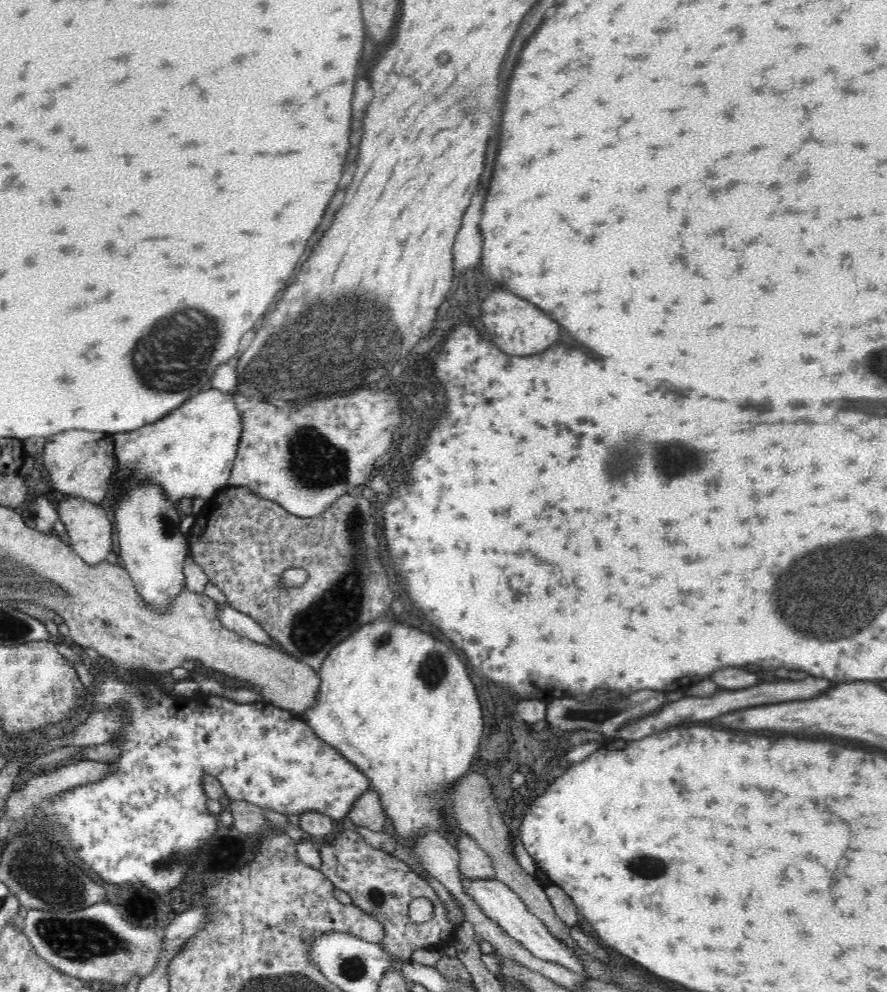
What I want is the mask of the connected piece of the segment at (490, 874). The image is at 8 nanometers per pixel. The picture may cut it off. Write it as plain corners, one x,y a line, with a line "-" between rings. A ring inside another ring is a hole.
463,834
458,838
460,856
459,869
462,876
468,879
494,879
495,872
492,860
470,835

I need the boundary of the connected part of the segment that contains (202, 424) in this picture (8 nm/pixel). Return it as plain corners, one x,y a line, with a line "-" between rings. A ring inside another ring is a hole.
206,390
182,404
170,416
146,424
134,432
114,436
115,469
122,480
150,481
162,487
174,504
182,498
213,499
229,486
242,435
242,415
234,403
234,392

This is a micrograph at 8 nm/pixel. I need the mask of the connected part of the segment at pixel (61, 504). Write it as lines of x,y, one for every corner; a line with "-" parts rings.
60,497
56,503
59,519
66,527
66,541
73,548
73,551
89,565
97,565
106,561
106,556
113,550
114,526
108,519
106,512
100,505
93,501
79,499
78,497

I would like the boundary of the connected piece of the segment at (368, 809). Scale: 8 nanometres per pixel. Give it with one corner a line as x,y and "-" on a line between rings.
372,789
364,792
356,802
349,817
356,827
369,828
375,831
384,831
386,816
381,806
380,794

